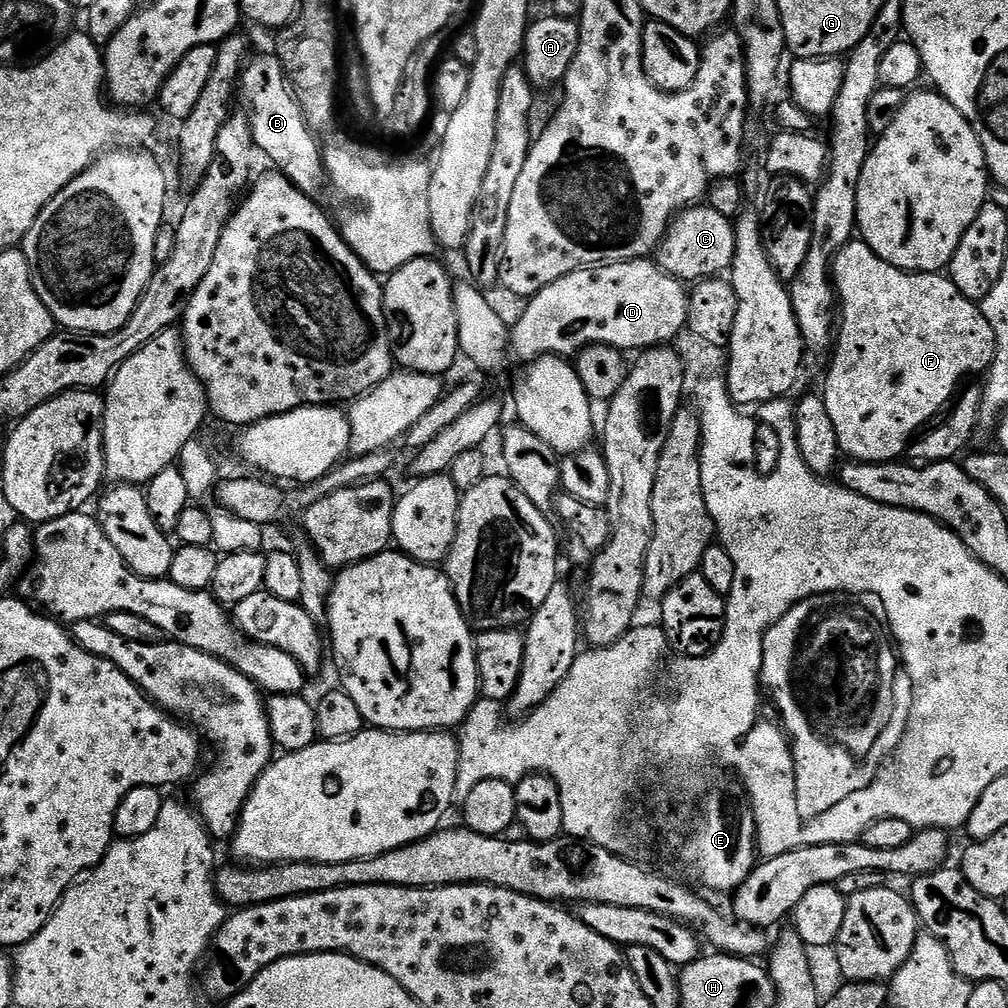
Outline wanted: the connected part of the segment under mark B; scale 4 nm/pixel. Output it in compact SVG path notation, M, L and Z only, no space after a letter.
M275 54L268 56L253 55L244 66L238 85L238 100L244 103L252 127L252 142L273 160L275 171L307 196L319 197L319 192L326 188L326 173L322 148L316 145L312 132L308 129L309 121L303 107L296 101L292 85L284 72L282 62Z

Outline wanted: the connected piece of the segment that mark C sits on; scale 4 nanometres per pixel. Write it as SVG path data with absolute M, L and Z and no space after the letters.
M711 206L685 208L668 225L668 231L658 245L655 263L661 270L681 282L711 280L727 273L732 267L736 226L729 217L718 214Z

